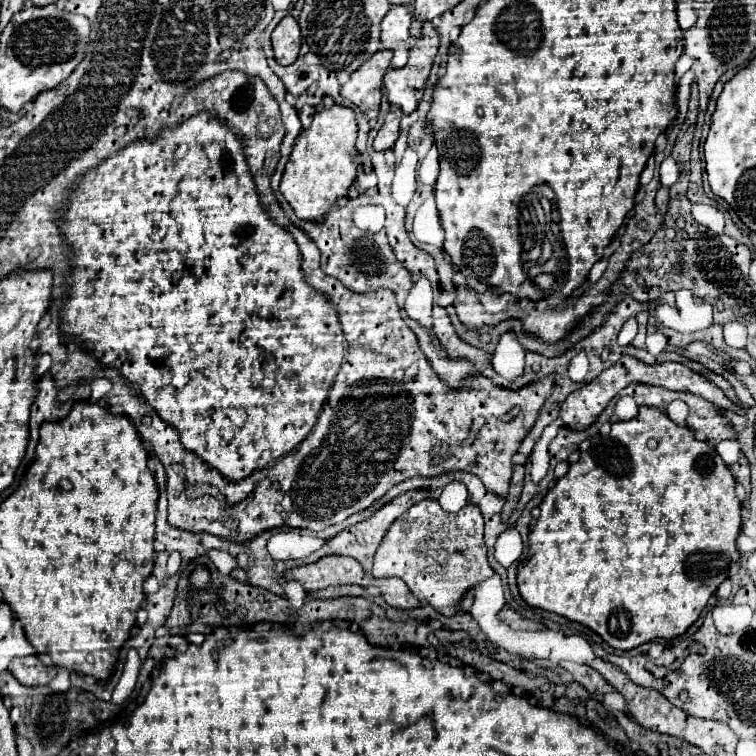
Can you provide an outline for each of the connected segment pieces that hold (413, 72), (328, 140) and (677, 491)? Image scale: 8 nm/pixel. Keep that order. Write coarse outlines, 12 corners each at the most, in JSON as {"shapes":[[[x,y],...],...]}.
{"shapes":[[[424,23],[408,65],[384,75],[388,101],[406,115],[418,107],[440,45]],[[332,105],[300,133],[280,191],[318,221],[356,181],[354,111]],[[640,407],[540,505],[518,589],[630,651],[740,561],[712,445]]]}

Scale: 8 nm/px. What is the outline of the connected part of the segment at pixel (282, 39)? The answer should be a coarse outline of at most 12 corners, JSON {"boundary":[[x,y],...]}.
{"boundary":[[286,15],[272,33],[274,57],[292,65],[302,47],[298,21]]}

